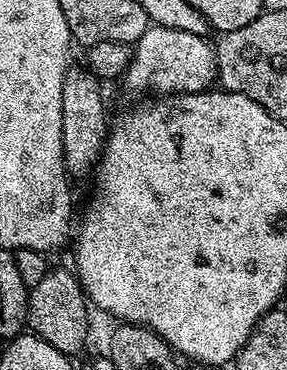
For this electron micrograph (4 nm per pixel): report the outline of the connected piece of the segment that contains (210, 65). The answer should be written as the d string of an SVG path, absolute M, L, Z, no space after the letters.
M152 25L134 42L132 62L122 84L132 93L144 93L140 95L171 95L203 93L211 90L216 80L216 51L211 40Z

